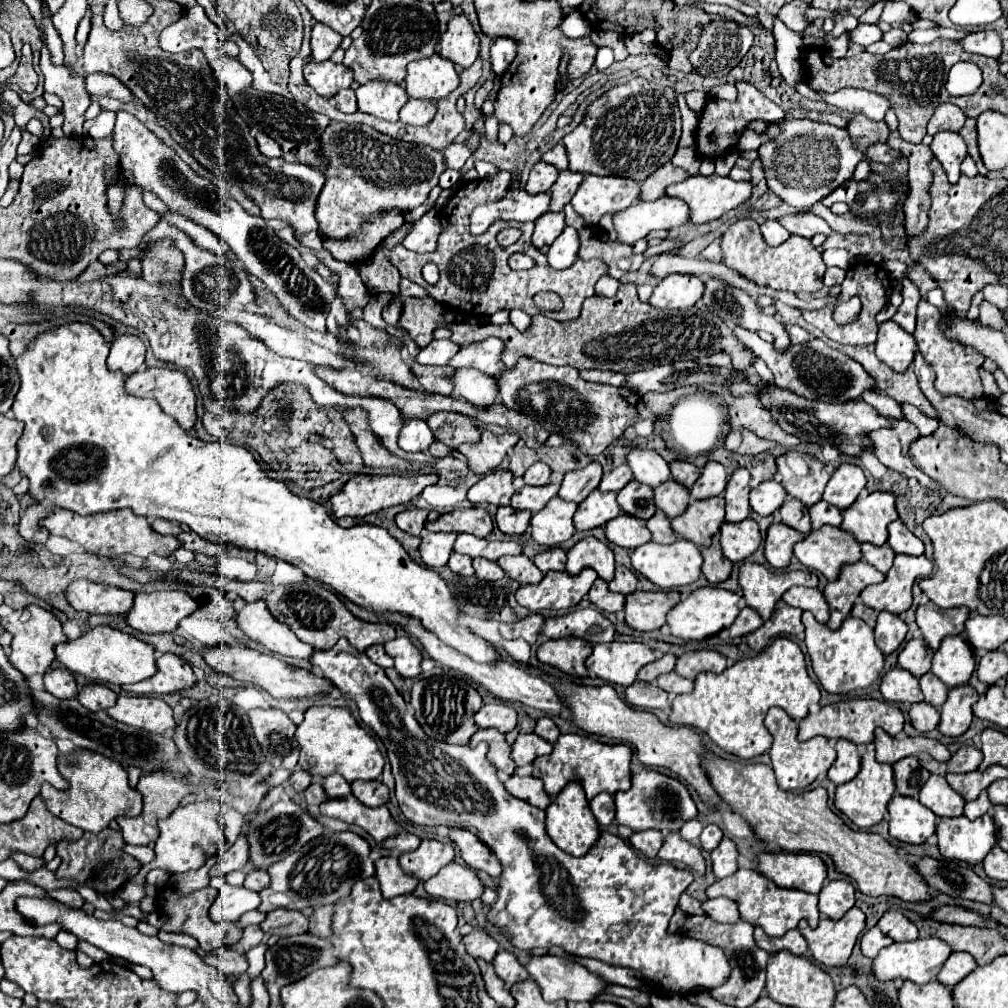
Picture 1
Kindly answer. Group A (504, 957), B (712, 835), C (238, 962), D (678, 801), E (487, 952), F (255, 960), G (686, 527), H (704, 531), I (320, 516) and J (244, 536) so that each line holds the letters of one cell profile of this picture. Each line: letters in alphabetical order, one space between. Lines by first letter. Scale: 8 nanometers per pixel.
A
B
C
D
E
F
G H
I J

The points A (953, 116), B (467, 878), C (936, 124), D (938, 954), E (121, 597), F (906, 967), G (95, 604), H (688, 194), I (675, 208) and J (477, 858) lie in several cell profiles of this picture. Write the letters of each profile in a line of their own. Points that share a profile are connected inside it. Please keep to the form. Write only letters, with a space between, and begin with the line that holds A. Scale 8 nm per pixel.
A C
B
D F
E G
H
I
J

